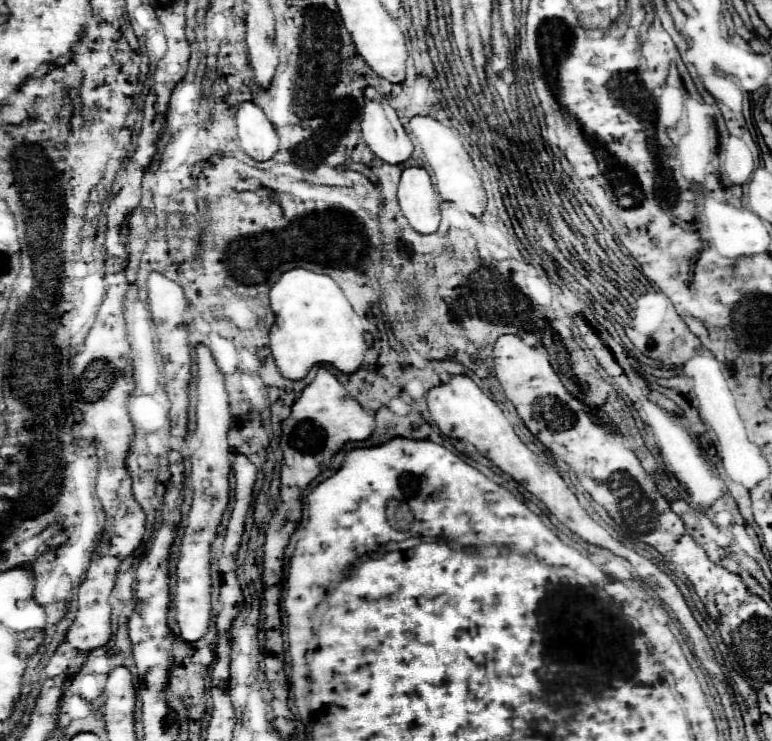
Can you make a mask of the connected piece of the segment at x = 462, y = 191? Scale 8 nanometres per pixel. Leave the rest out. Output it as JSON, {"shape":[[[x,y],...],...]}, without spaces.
{"shape":[[[413,116],[409,120],[409,130],[413,132],[415,140],[419,142],[421,150],[433,170],[435,188],[441,194],[441,198],[453,202],[459,210],[465,210],[473,216],[481,216],[487,206],[487,194],[483,190],[479,172],[477,172],[471,156],[463,148],[459,134],[453,128],[447,128],[445,124],[441,124],[439,120],[435,120],[431,116]]]}

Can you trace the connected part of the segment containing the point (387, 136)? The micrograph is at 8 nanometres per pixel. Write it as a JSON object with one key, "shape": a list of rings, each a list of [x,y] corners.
{"shape":[[[373,86],[365,88],[361,132],[373,154],[389,164],[401,164],[413,152],[413,144],[395,110]]]}

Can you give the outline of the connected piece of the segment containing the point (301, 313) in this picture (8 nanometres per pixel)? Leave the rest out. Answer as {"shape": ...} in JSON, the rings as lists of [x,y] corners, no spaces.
{"shape":[[[293,268],[293,270],[285,272],[271,288],[271,308],[275,312],[275,324],[271,326],[271,334],[269,334],[271,354],[275,358],[279,372],[285,378],[301,380],[307,376],[307,372],[315,364],[333,364],[335,368],[339,368],[345,374],[353,374],[355,370],[359,370],[363,366],[367,344],[365,344],[363,332],[357,326],[357,314],[353,312],[351,304],[347,302],[345,294],[337,286],[337,282],[333,278],[329,278],[327,274],[317,274],[317,272],[311,272],[305,268]]]}

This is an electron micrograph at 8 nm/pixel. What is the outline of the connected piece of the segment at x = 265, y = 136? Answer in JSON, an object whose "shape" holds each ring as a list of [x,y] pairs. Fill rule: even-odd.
{"shape":[[[243,102],[239,106],[237,130],[241,148],[253,160],[269,160],[279,150],[279,134],[275,126],[267,120],[265,112],[253,102]]]}

